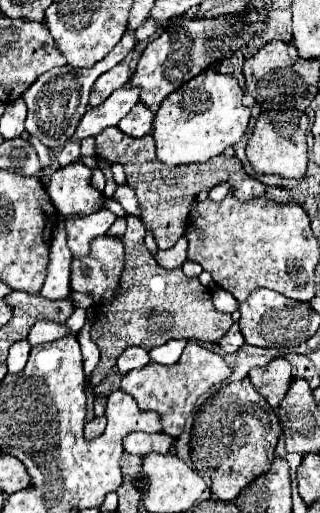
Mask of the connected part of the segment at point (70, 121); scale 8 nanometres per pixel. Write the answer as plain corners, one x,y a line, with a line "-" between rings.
125,34
119,44
101,60
97,62
93,68
71,68
71,66
61,66
61,68
53,68
45,74
41,74
23,94
25,102
27,102
27,120
25,120
25,130
39,138
39,140
48,148
58,150
62,148
67,140
73,136
81,116
87,110
87,102
89,102
89,90
95,84
95,80
107,72
109,68
113,68
115,64
119,64
129,50
135,46
135,34

